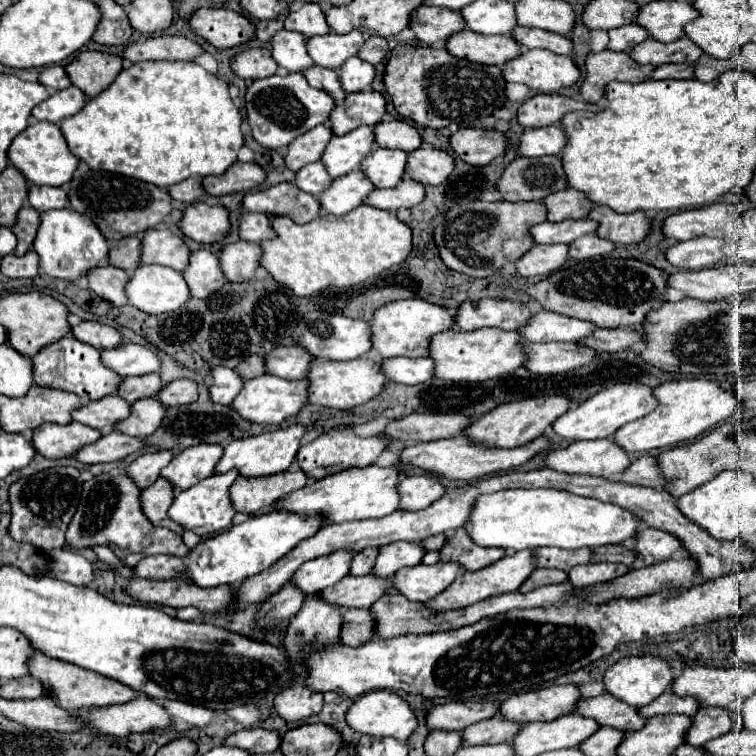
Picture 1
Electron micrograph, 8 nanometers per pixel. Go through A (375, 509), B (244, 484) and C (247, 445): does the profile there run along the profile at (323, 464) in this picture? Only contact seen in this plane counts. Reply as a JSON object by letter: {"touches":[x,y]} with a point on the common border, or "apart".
{"A":{"touches":[342,470]},"B":{"touches":[303,471]},"C":{"touches":[295,455]}}

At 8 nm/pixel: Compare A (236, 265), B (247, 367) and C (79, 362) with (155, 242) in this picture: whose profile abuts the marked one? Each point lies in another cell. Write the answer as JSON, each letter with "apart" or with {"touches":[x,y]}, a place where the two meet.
{"A":"apart","B":"apart","C":"apart"}

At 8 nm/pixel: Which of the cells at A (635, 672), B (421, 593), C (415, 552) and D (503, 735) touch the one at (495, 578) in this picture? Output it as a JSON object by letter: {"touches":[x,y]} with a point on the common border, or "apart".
{"A":"apart","B":{"touches":[447,587]},"C":"apart","D":"apart"}

